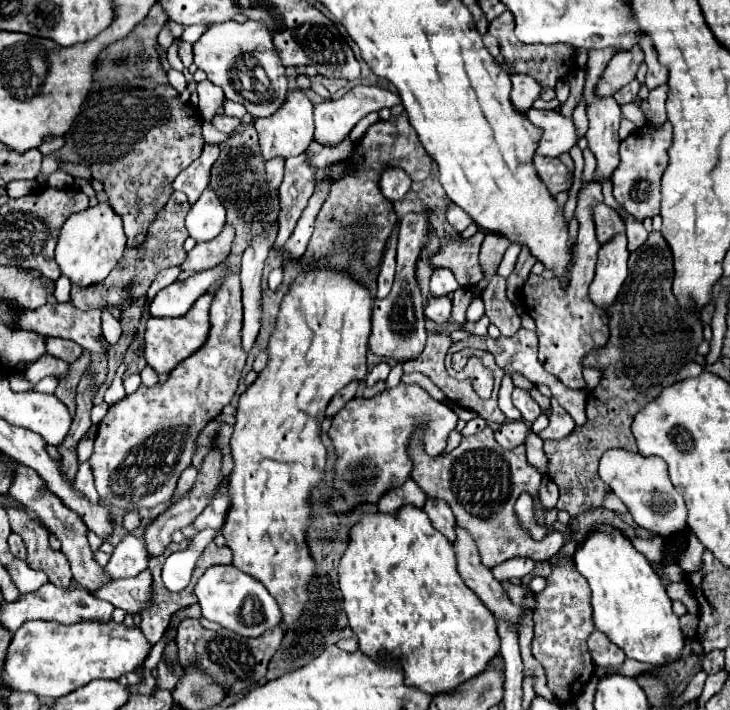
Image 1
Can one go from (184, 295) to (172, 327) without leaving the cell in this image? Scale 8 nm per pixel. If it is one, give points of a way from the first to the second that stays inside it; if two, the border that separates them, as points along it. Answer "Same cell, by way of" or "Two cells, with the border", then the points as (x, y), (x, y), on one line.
Two cells, with the border (150, 317), (176, 318), (183, 316), (203, 294), (213, 292)

